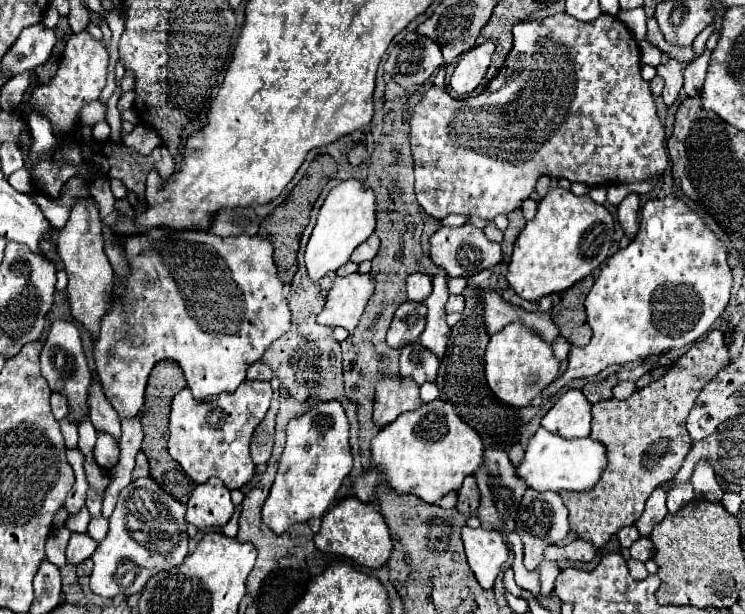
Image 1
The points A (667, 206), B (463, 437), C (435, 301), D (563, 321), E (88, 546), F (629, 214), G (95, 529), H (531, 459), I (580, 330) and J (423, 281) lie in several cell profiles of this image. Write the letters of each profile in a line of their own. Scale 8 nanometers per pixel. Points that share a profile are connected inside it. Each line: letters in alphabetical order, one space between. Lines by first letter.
A
B
C
D I
E
F
G
H
J

